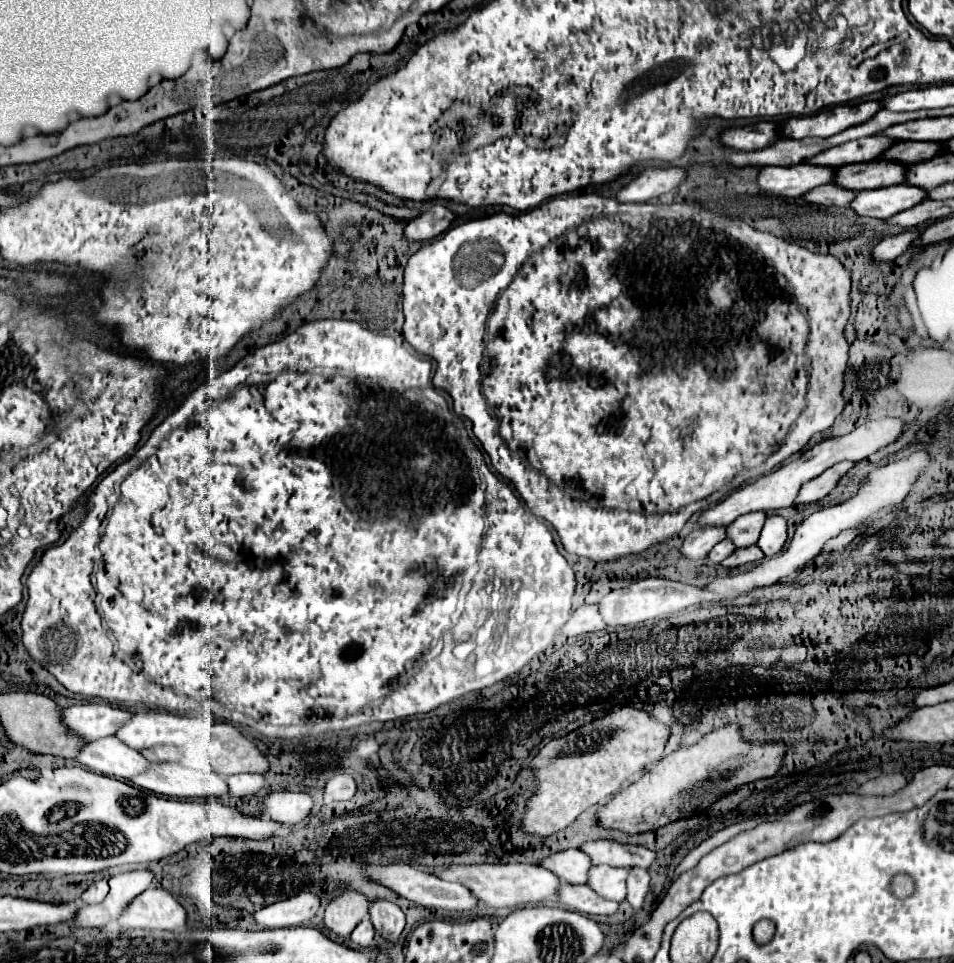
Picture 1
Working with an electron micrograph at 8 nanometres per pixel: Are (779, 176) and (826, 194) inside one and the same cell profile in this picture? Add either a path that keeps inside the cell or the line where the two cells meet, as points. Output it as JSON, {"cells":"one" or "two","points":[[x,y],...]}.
{"cells":"two","points":[[802,198],[802,196],[805,193],[808,193],[813,189],[819,188],[821,185],[831,184],[834,182]]}

